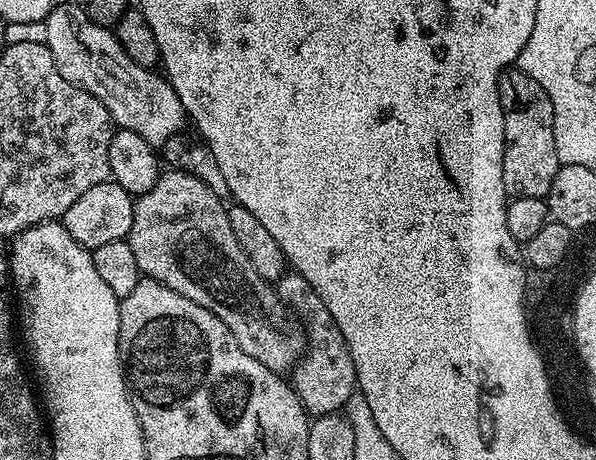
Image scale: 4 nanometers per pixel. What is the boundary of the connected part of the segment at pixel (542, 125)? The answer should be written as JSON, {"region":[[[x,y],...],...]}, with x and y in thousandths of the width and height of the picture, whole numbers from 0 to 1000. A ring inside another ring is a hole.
{"region":[[[857,143],[842,159],[836,180],[839,196],[839,230],[846,239],[846,291],[849,324],[846,326],[846,396],[851,420],[886,430],[913,430],[919,413],[926,413],[926,387],[933,387],[940,350],[933,335],[933,291],[930,289],[930,241],[926,213],[913,204],[913,187],[899,178],[899,170],[886,170],[876,150]]]}

